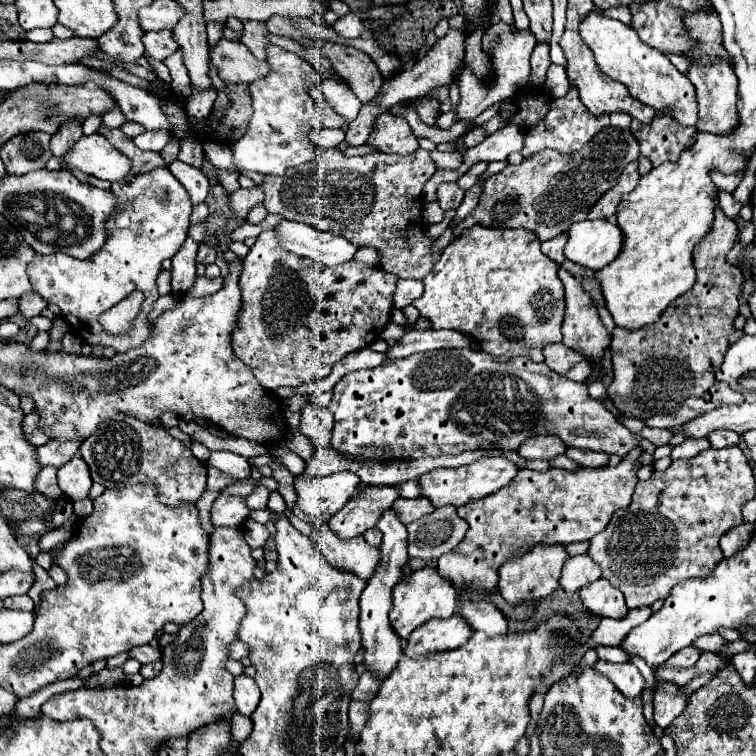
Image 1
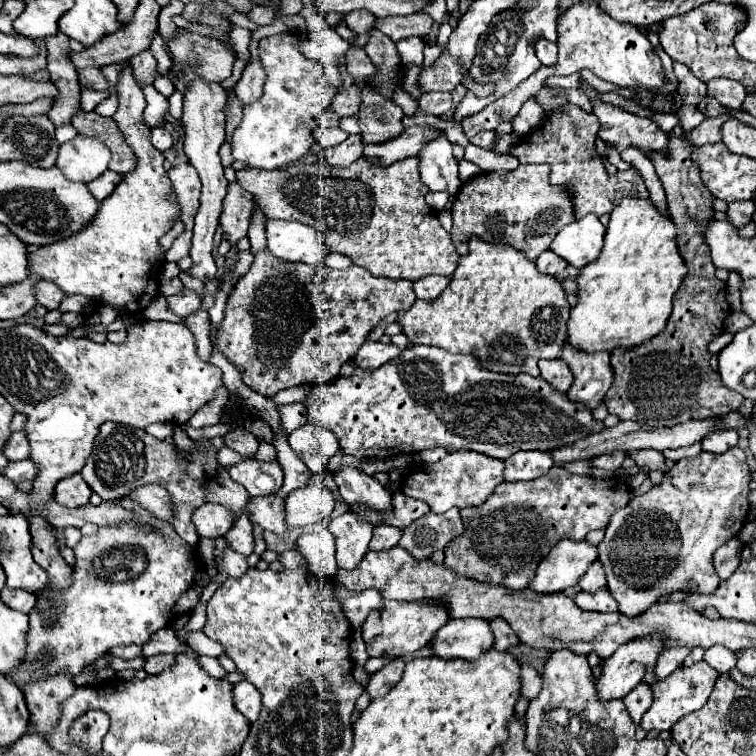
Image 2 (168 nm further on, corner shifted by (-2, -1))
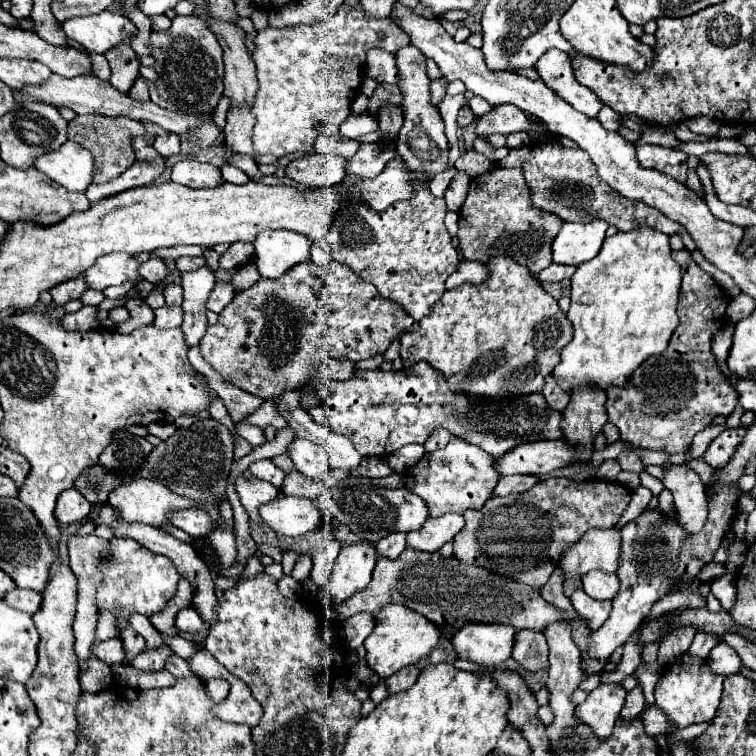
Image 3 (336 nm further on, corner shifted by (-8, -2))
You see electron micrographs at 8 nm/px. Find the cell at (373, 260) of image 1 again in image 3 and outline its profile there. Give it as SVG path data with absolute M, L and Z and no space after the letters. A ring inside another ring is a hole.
M314 244L314 246L312 246L312 260L314 260L316 264L324 266L324 264L332 262L332 256L330 256L328 250L324 250L324 248L320 248L318 244Z

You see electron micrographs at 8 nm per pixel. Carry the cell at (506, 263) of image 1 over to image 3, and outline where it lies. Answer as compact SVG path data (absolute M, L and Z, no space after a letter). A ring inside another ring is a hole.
M490 258L488 278L480 284L464 284L456 290L448 290L432 308L432 314L420 320L420 328L414 332L402 332L400 356L404 366L412 366L426 360L436 370L452 380L454 390L464 390L466 394L478 394L488 398L508 398L540 392L544 386L544 376L554 370L560 362L562 348L572 340L572 324L566 314L558 308L558 302L542 288L534 274L514 262L512 258Z

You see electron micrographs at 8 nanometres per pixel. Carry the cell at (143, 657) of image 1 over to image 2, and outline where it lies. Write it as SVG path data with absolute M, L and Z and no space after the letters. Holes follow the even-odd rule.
M122 645L118 649L110 649L112 657L120 657L120 659L134 659L142 655L142 647L140 645Z

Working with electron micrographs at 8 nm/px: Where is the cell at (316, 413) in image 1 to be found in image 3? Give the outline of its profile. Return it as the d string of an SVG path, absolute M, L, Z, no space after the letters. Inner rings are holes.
M296 438L290 444L290 460L294 462L294 466L308 478L322 482L326 478L326 474L330 472L328 466L328 452L324 450L324 446L314 444L306 438Z

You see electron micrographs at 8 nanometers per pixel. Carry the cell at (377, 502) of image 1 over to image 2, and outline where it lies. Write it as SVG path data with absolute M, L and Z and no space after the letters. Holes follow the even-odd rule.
M346 511L330 521L330 531L336 537L338 569L356 569L356 565L368 553L368 543L372 539L370 523L358 521L354 513Z

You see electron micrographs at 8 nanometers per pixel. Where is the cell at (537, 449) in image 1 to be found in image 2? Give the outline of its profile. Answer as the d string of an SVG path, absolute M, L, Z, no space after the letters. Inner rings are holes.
M522 451L514 453L514 457L508 457L504 465L506 465L504 481L516 483L516 481L532 481L546 475L548 469L554 465L554 461L550 453L544 451Z

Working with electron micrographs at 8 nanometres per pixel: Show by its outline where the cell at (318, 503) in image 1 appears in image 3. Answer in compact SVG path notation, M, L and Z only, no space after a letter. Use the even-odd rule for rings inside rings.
M280 494L276 502L260 506L260 516L264 518L266 526L284 536L302 536L322 524L320 506L314 500L302 496Z

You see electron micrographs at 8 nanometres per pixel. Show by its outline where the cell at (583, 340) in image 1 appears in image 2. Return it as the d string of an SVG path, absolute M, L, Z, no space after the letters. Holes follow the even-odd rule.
M564 345L562 359L568 363L574 375L574 383L566 393L568 399L594 411L602 403L614 379L614 373L610 369L610 355L604 351L582 353L570 345Z

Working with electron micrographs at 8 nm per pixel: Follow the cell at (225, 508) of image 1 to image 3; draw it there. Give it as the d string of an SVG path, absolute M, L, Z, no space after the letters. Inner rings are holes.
M188 508L180 510L180 514L172 514L172 524L194 538L206 538L214 530L214 520L200 508Z

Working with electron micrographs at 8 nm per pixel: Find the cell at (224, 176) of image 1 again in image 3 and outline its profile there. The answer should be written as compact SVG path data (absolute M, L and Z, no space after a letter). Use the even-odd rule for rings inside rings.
M232 154L230 158L228 158L228 164L232 164L232 166L236 166L236 168L240 168L242 172L246 172L252 180L256 180L256 178L260 178L262 174L260 174L260 170L258 170L258 164L254 162L254 158L252 156L248 156L248 154Z

